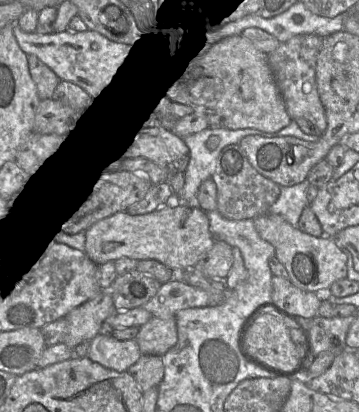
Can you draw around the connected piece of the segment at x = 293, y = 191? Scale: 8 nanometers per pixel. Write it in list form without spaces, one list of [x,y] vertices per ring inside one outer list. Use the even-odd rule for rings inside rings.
[[[305,180],[290,187],[281,187],[279,198],[270,207],[269,213],[280,215],[292,226],[298,227],[304,208],[310,205],[306,197],[309,185],[309,181]]]

